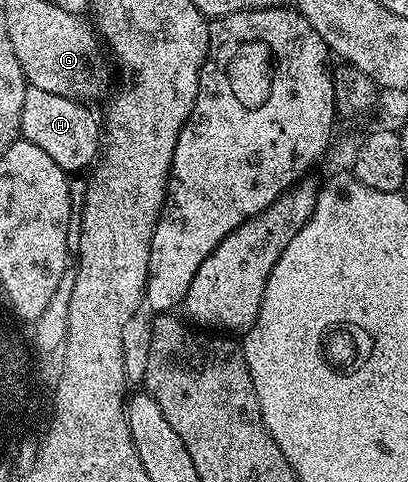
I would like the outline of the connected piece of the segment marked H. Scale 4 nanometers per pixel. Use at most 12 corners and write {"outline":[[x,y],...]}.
{"outline":[[29,86],[21,135],[66,172],[102,150],[85,103]]}

